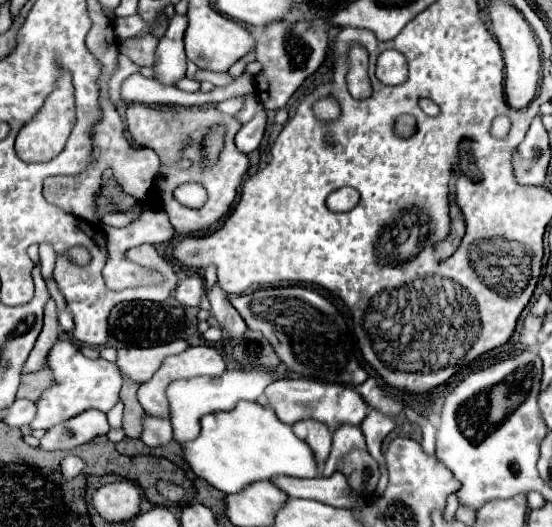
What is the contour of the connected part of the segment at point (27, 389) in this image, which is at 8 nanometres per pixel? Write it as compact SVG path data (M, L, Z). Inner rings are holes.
M38 370L32 374L22 374L20 376L20 388L16 398L26 398L26 400L36 400L40 396L40 392L50 384L50 372Z

